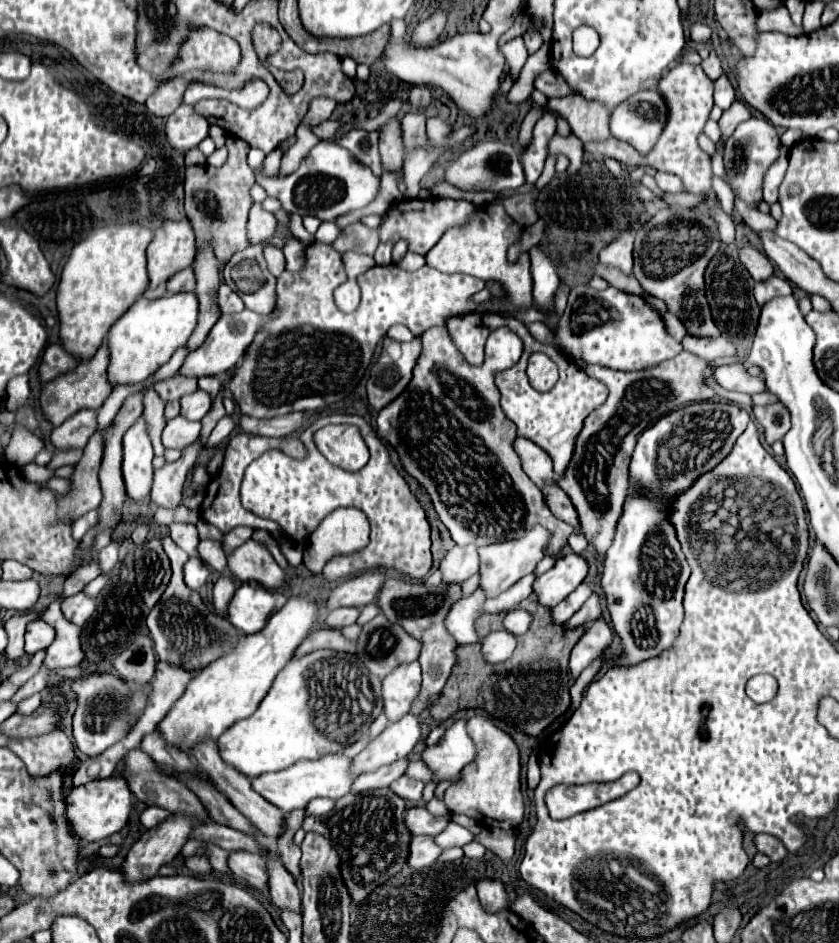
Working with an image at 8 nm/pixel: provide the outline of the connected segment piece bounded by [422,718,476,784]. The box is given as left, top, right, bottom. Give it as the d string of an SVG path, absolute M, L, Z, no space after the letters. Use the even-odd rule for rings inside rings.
M466 720L454 722L444 736L422 752L422 762L432 770L432 782L440 784L452 780L476 756L474 744L466 734Z

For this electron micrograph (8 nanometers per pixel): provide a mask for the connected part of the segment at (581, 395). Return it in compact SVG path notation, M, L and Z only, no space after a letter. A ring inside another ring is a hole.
M504 318L500 324L510 328L514 334L518 334L518 338L524 344L522 360L516 364L516 368L504 370L498 376L498 388L500 388L500 394L502 394L502 412L506 414L508 420L512 420L516 424L518 436L524 436L524 438L532 440L534 444L538 444L552 458L554 472L562 478L562 474L566 472L566 468L568 468L568 464L572 460L576 438L578 438L578 434L580 434L580 430L584 426L584 418L596 406L600 406L606 400L608 390L596 378L586 376L586 372L580 370L580 366L576 362L568 360L558 348L554 348L552 344L538 342L522 322L518 322L514 318ZM538 350L542 350L544 354L550 354L550 358L558 364L558 370L560 370L560 380L556 382L556 386L550 392L534 390L530 386L530 382L528 382L528 376L526 376L528 356L532 352L538 352Z

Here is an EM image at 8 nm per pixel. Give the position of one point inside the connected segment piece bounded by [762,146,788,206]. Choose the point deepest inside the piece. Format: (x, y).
(774, 176)

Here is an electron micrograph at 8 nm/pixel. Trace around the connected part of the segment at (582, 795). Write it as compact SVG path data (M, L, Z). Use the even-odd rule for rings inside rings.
M626 772L620 780L606 782L606 784L556 784L552 786L544 800L554 820L562 820L574 816L578 812L586 812L590 808L598 808L610 800L616 800L636 788L640 782L636 772Z

